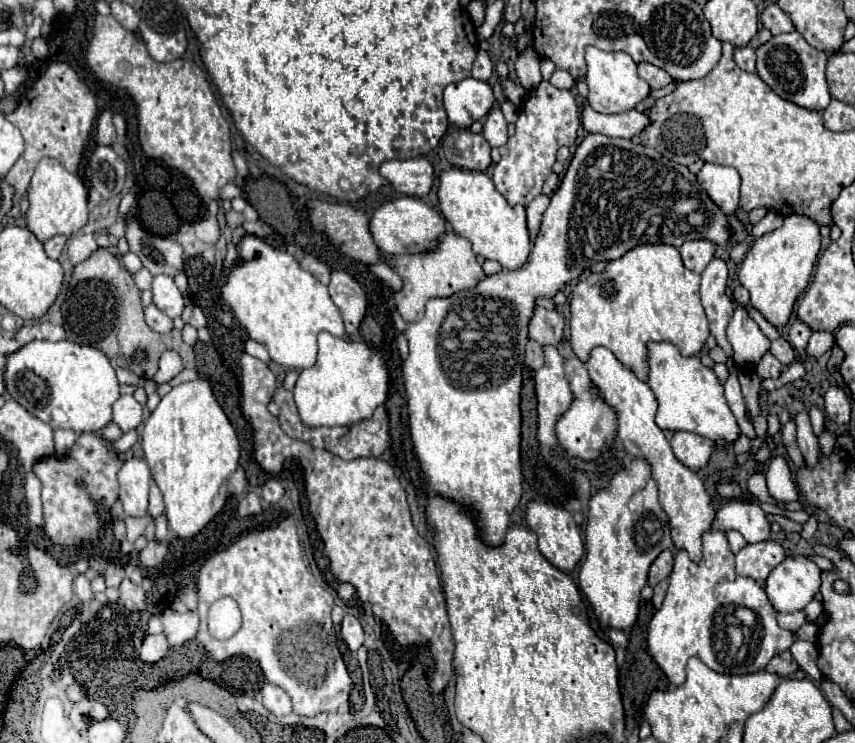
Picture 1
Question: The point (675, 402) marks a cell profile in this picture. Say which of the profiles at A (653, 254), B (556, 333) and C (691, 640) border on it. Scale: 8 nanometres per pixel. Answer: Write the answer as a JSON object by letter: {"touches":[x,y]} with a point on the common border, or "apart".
{"A":{"touches":[672,344]},"B":"apart","C":"apart"}

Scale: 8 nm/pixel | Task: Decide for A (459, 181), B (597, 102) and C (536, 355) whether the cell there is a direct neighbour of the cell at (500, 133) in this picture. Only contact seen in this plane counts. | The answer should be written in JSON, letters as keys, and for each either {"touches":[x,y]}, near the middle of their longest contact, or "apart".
{"A":"apart","B":"apart","C":"apart"}

